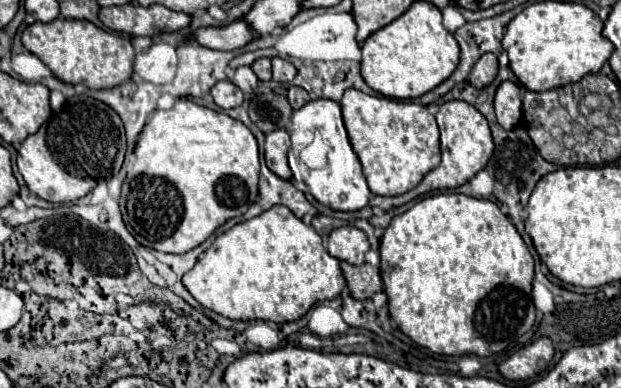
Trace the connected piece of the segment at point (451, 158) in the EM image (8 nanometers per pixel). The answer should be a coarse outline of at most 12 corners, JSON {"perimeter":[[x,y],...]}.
{"perimeter":[[466,101],[436,113],[442,161],[404,195],[374,195],[392,209],[456,189],[494,153],[486,117]]}

